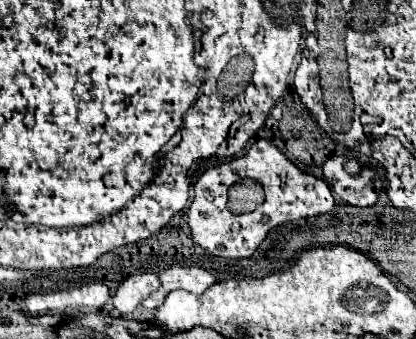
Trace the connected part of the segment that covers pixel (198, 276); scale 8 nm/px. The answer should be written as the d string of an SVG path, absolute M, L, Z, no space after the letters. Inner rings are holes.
M198 266L166 268L164 272L160 272L158 278L160 278L160 288L142 302L142 306L148 310L158 308L172 290L188 290L194 294L202 294L206 292L206 288L210 288L216 282L208 270Z

